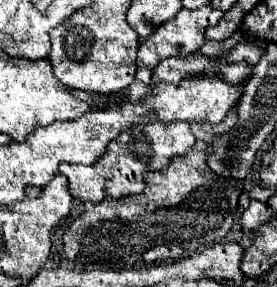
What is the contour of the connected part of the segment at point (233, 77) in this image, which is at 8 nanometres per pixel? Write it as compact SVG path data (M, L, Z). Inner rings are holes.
M221 63L221 71L223 71L223 75L225 75L225 81L229 81L229 83L237 83L237 81L245 79L247 75L251 75L253 67L247 65L247 63L233 63L233 65L229 65L229 63Z

